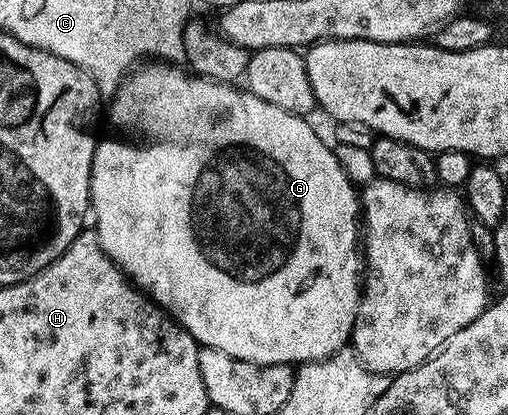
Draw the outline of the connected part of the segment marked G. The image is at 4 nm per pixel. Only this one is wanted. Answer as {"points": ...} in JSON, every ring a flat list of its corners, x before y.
{"points":[[160,60,150,61,140,68,134,69,132,73,122,82,116,94,111,99,113,107,109,110,109,122,125,138,133,138,133,142,128,142,125,138,104,138,102,137,97,144,97,151,93,157,93,167,91,168,91,184,89,185,89,200,91,203,92,217,97,217,95,229,97,239,107,252,107,256,115,263,120,270,125,273,125,277,137,287,138,290,149,295,169,317,174,318,181,329,193,337,202,347,210,346,219,352,227,352,227,356,247,360,251,364,304,364,307,362,321,362,324,358,334,357,340,350,346,349,350,345,353,337,353,325,357,319,357,309,361,303,361,287,363,282,363,226,361,213,361,200,358,187,343,172,339,164,334,147,328,146,311,127,308,126,306,119,299,114,283,112,283,108,275,108,275,104,267,104,267,100,259,100,259,96,252,94,248,88,240,88,233,84,223,82,213,82,210,78,200,77,192,72,186,72,176,65,162,62]]}

